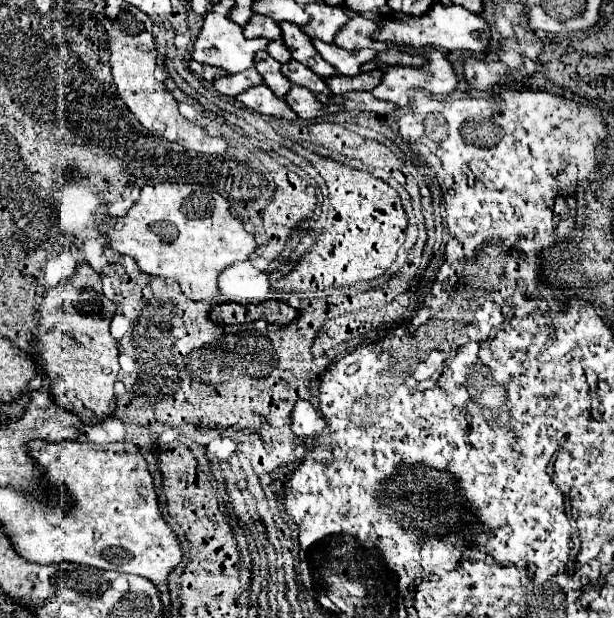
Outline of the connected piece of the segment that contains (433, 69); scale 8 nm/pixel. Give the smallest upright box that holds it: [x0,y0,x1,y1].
[372,51,458,107]

